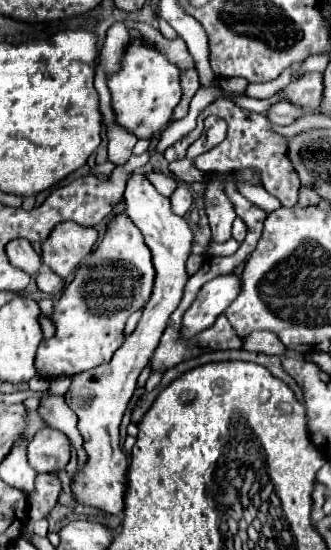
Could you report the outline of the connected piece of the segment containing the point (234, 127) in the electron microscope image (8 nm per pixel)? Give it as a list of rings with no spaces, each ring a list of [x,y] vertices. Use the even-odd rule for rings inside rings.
[[[226,96],[214,100],[208,108],[202,110],[202,114],[198,118],[204,118],[208,114],[216,114],[222,120],[226,120],[228,124],[228,134],[226,140],[220,142],[216,148],[212,148],[210,152],[202,154],[196,158],[196,166],[204,172],[236,172],[240,168],[258,168],[262,174],[262,186],[276,196],[282,206],[292,208],[298,202],[298,190],[300,190],[300,180],[296,170],[292,168],[292,162],[288,160],[288,146],[286,146],[286,138],[278,136],[270,130],[270,122],[264,114],[254,114],[248,110],[242,110],[238,106],[234,106],[234,102],[230,102]]]

